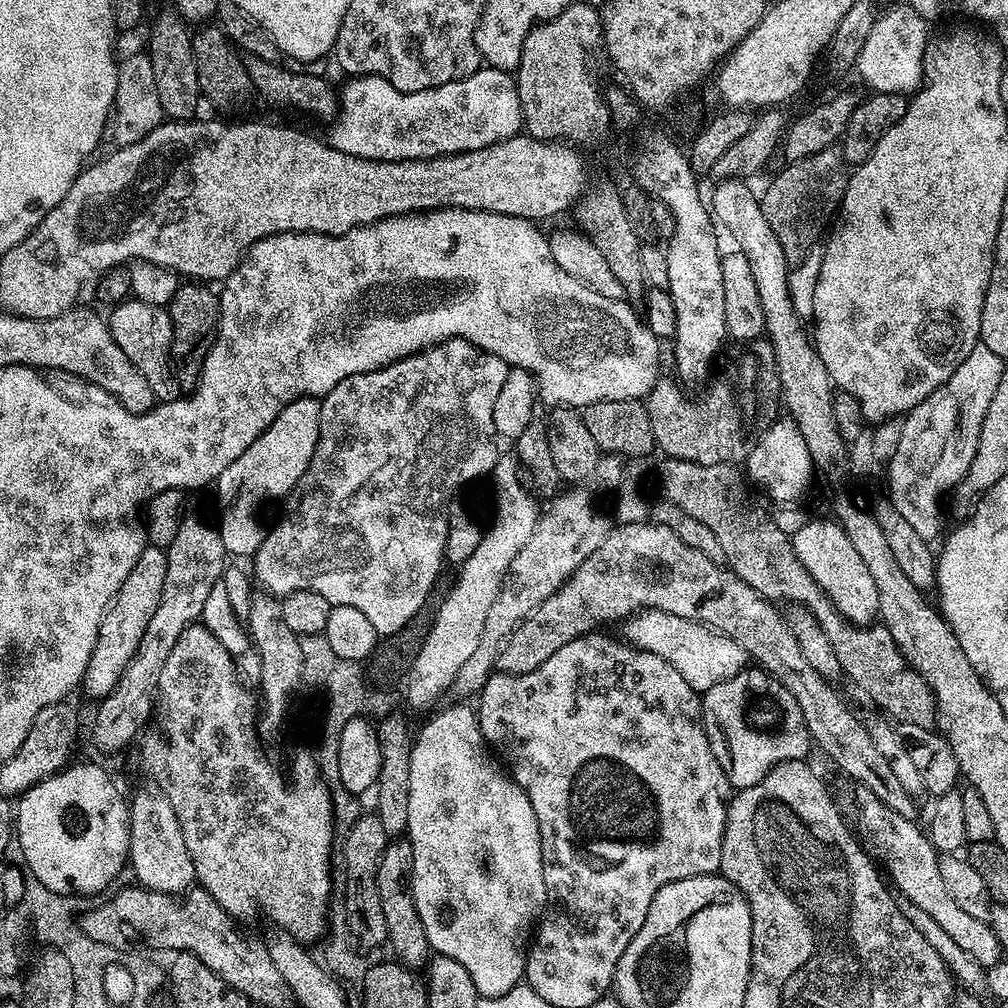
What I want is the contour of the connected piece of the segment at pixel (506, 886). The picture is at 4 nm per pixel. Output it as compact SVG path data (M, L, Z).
M452 704L449 708L434 713L421 726L420 733L415 733L409 766L409 822L406 839L414 846L412 897L414 906L418 906L418 918L422 918L422 926L426 926L429 949L446 958L454 958L454 962L462 962L462 966L466 966L466 970L470 970L470 978L474 978L476 993L481 998L506 994L510 990L514 990L514 986L525 979L524 965L528 963L530 937L533 935L538 917L548 903L544 863L542 862L542 842L538 830L538 818L534 818L534 806L530 806L530 798L522 790L522 786L518 786L518 782L513 780L511 775L501 767L497 757L490 751L480 729L480 717L475 707L467 708L464 704Z

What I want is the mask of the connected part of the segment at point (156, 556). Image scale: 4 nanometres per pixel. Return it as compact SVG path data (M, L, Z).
M146 546L142 554L138 554L138 562L134 562L134 570L126 574L126 582L120 584L116 597L104 612L102 626L98 630L98 642L94 642L94 654L90 654L90 662L84 671L83 691L88 691L95 698L103 698L112 693L118 686L118 678L122 678L122 670L134 658L138 650L138 642L142 642L142 634L146 634L146 626L150 626L150 618L154 618L154 610L158 610L158 602L162 602L162 586L166 582L166 566L168 553L163 547Z

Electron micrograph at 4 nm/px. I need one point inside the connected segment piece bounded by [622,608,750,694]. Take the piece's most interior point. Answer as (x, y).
(703, 656)

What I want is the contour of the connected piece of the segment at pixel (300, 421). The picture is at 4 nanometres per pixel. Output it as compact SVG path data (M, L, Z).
M299 396L294 402L285 404L278 418L274 418L274 422L270 422L270 426L262 430L262 434L258 434L258 438L254 438L254 442L250 442L250 446L242 450L242 454L238 454L238 458L234 458L234 462L230 462L226 470L222 470L220 477L214 481L214 489L216 488L216 496L220 499L221 506L224 507L224 513L220 516L220 524L218 523L218 531L224 551L229 557L255 557L266 535L265 525L260 525L260 511L263 510L264 504L270 503L271 500L278 499L279 501L287 497L292 487L300 481L302 474L310 466L310 458L314 458L314 450L318 446L319 437L320 400L315 396Z

